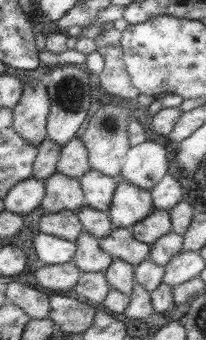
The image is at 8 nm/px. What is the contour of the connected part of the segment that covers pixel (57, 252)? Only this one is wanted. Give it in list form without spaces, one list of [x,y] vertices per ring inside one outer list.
[[[41,232],[33,239],[33,247],[38,259],[43,261],[44,265],[67,263],[71,261],[76,250],[75,242]]]

